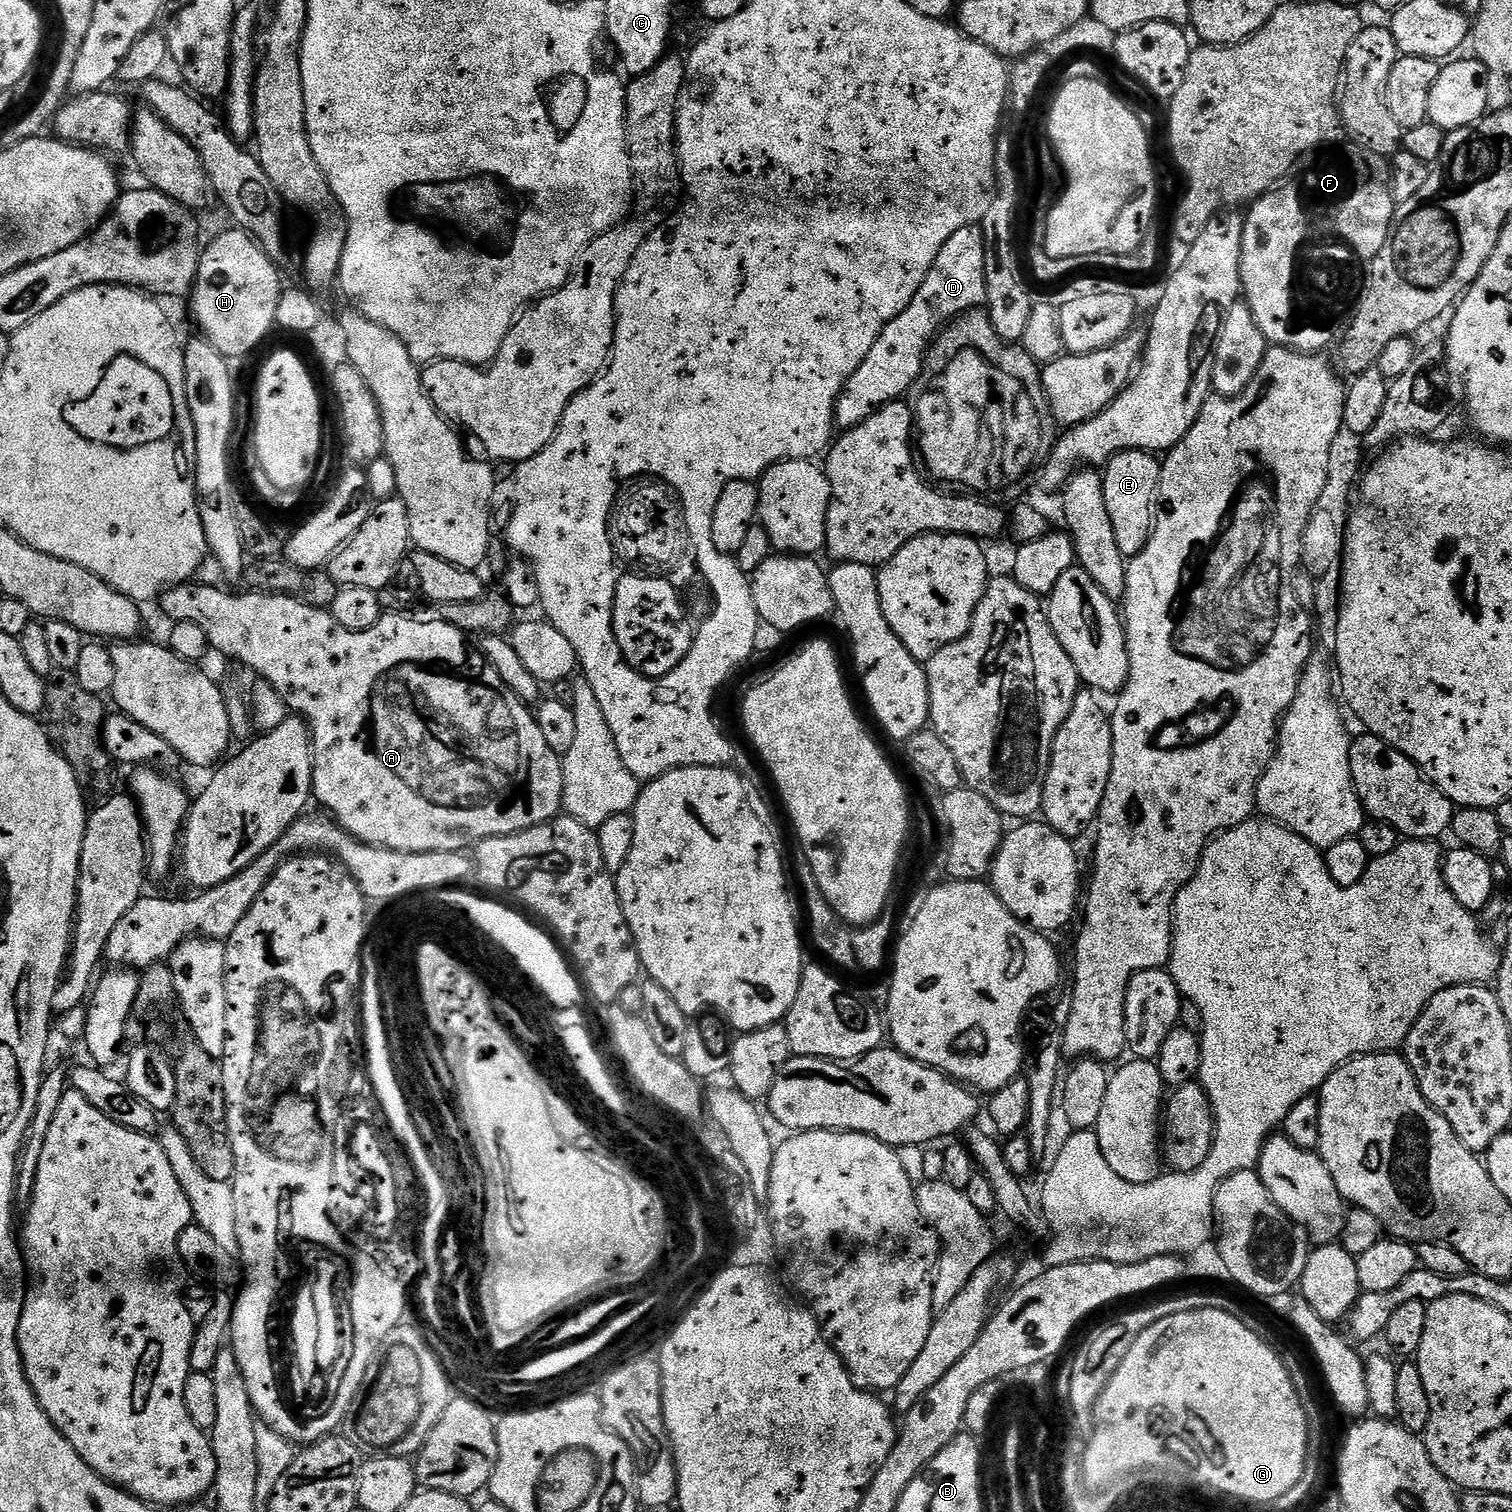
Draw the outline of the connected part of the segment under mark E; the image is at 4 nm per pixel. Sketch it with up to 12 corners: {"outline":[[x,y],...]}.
{"outline":[[1119,452],[1103,469],[1125,558],[1152,533],[1161,461]]}

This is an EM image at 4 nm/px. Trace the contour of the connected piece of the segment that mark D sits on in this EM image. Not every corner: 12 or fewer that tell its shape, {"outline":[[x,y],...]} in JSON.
{"outline":[[980,224],[938,250],[836,403],[835,427],[907,397],[933,340],[987,301]]}

